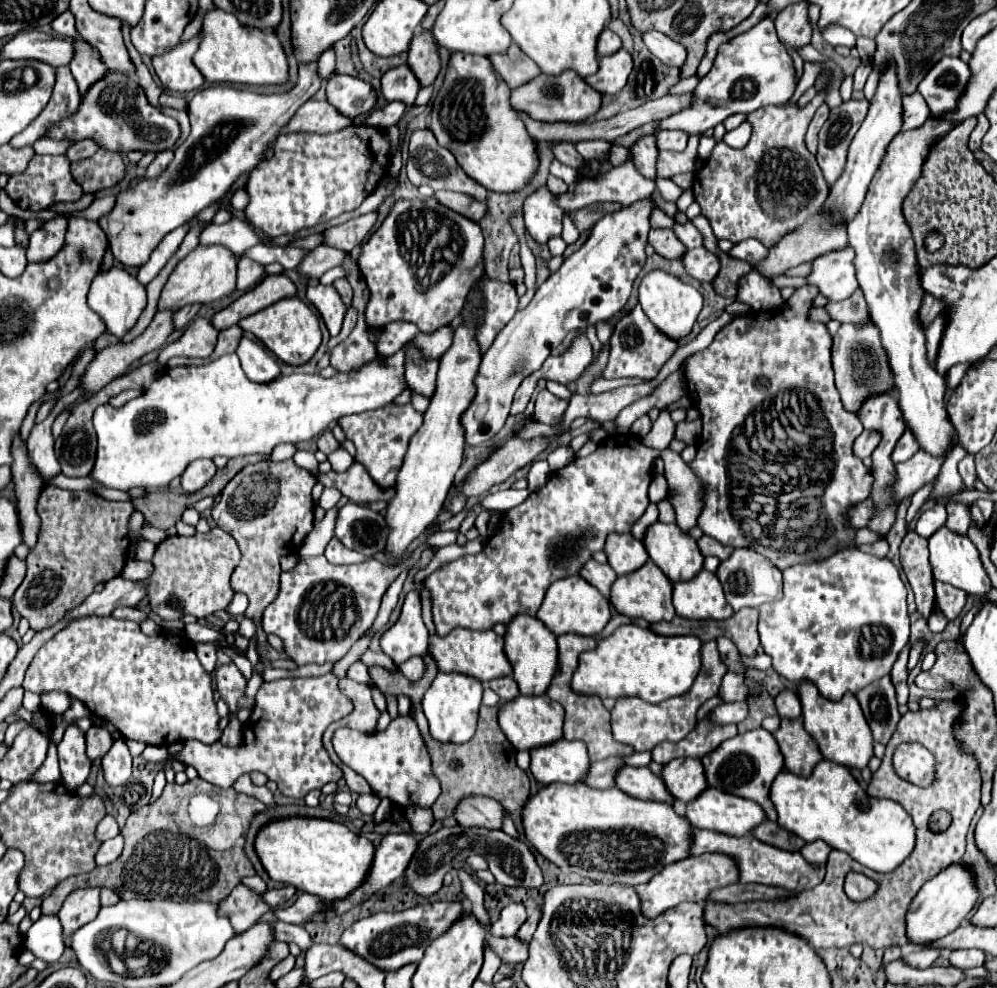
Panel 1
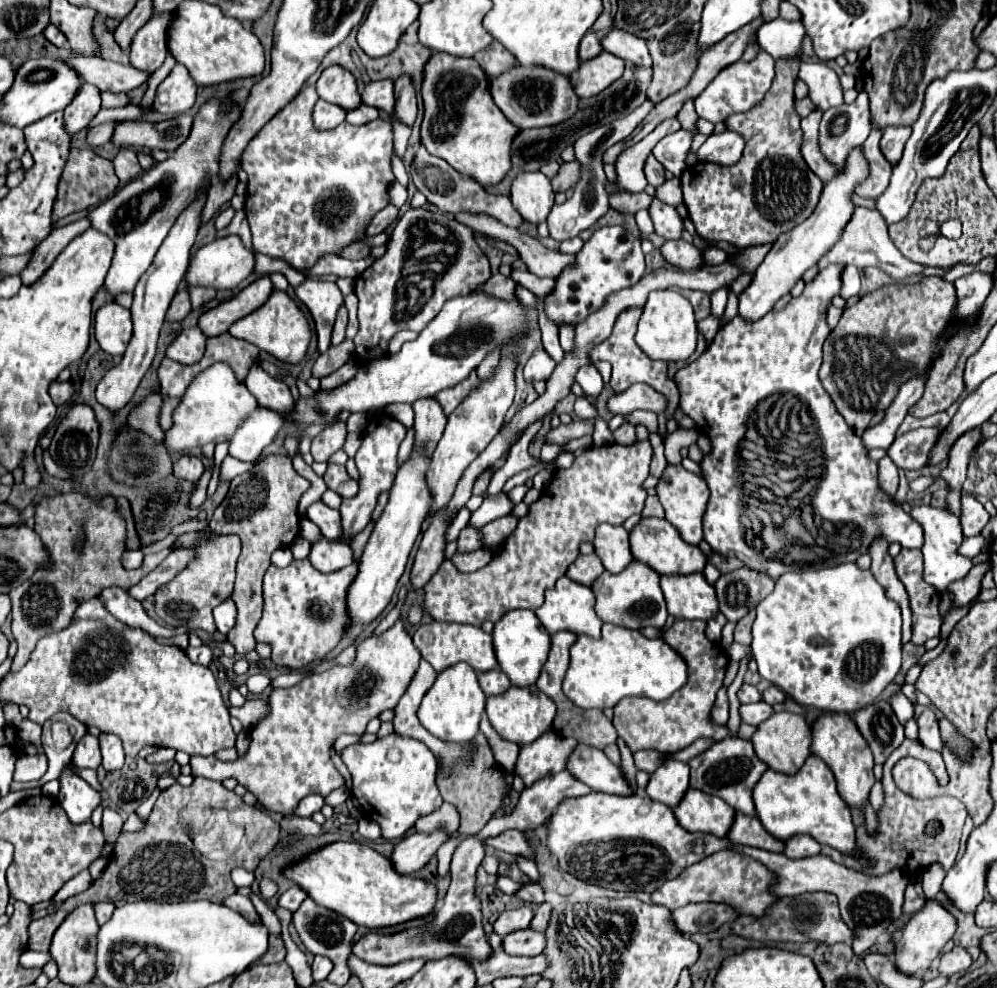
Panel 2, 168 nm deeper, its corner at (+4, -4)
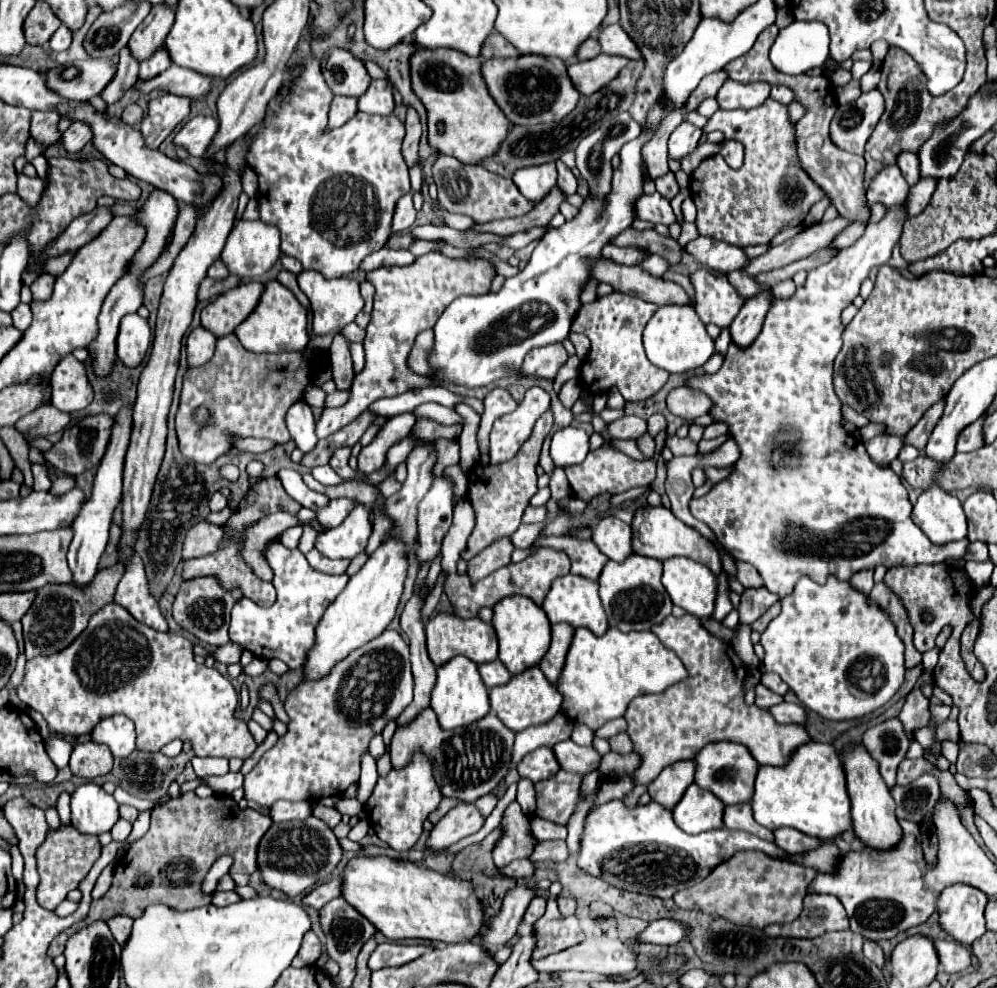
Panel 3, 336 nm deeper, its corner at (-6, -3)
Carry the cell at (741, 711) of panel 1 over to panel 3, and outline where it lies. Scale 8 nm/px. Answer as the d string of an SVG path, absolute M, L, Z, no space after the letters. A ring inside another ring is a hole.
M781 702L771 706L769 714L775 718L777 724L805 724L805 716L807 716L803 706L791 702Z

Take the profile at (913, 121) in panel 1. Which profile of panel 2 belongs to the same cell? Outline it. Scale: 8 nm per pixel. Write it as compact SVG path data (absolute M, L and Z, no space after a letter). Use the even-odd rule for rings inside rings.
M887 127L883 131L881 151L883 151L885 159L891 165L899 163L901 153L903 153L903 147L905 147L905 141L909 139L909 135L911 135L911 127Z

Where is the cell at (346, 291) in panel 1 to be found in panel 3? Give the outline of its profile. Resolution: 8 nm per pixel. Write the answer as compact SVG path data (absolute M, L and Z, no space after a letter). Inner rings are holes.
M339 332L333 338L333 344L329 348L329 360L333 368L333 380L337 384L337 390L347 390L353 380L353 362L349 352L349 340Z

